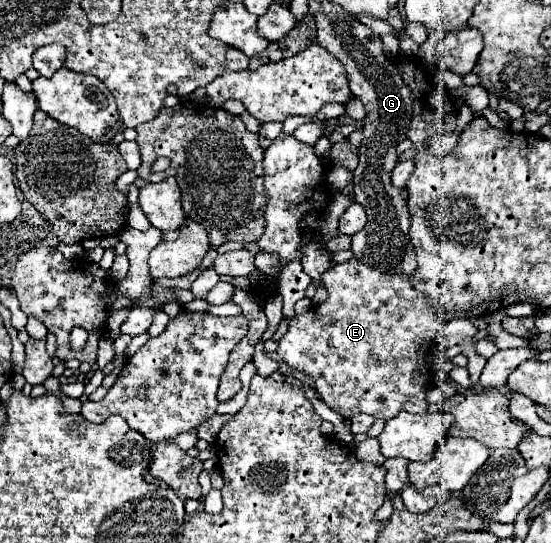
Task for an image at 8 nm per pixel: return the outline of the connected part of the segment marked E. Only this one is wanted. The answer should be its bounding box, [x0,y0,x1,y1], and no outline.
[276,259,444,419]

